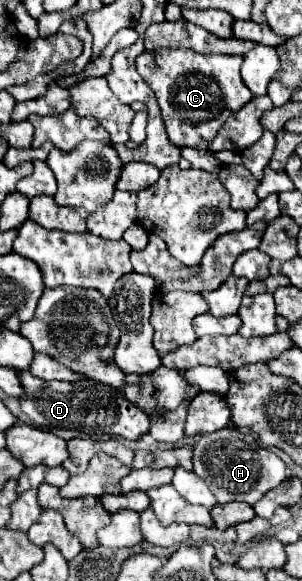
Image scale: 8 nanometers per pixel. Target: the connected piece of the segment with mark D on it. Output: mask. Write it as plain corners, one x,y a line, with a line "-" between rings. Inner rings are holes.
20,370
18,378
24,388
24,396
20,398
22,412
36,428
52,432
64,440
90,434
116,434
126,440
138,440
150,428
150,418
138,412
138,408
134,408
134,404
130,404
120,390
110,388
108,384
100,384
88,378
76,382
40,380
26,370

